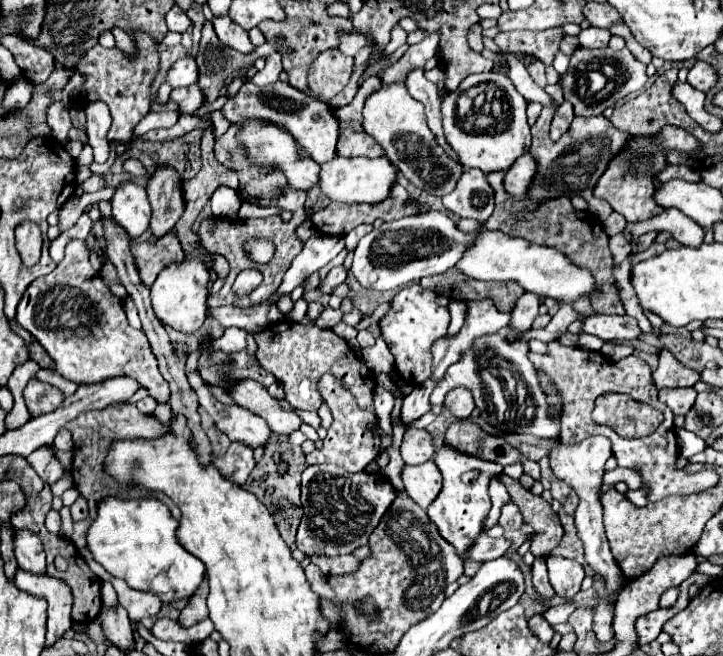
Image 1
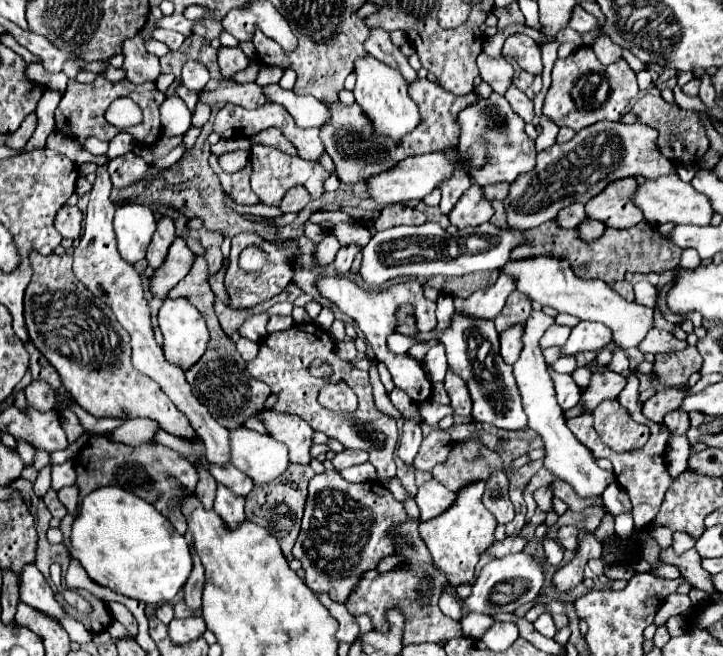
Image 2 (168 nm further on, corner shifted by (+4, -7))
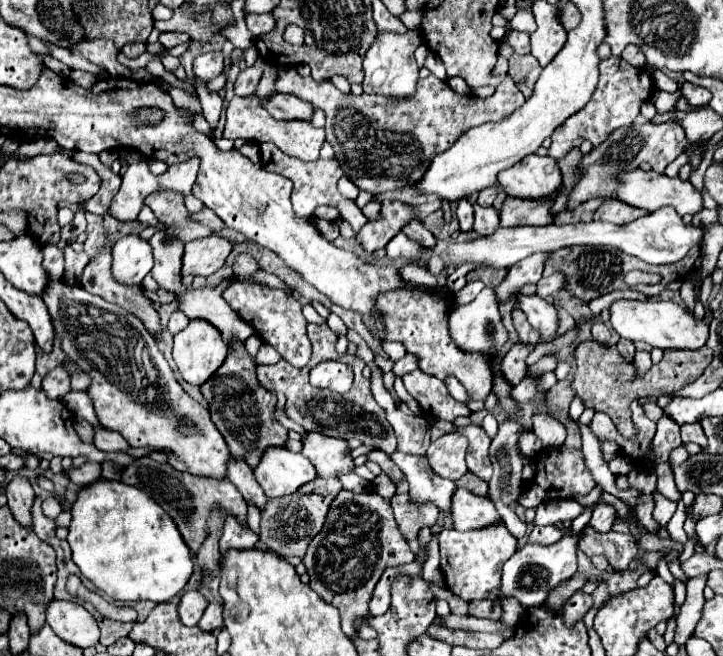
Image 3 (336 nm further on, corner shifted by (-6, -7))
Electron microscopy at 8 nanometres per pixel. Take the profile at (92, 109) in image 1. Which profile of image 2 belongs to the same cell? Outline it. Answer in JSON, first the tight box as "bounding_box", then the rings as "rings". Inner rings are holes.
{"bounding_box":[73,163,229,465],"rings":[[[105,163],[99,165],[95,173],[97,173],[97,177],[95,177],[95,183],[91,189],[91,201],[89,201],[87,215],[85,215],[83,235],[81,235],[81,241],[73,253],[73,273],[97,299],[101,299],[103,303],[107,303],[111,307],[111,311],[117,317],[117,321],[121,323],[121,327],[129,333],[133,367],[137,371],[141,371],[143,375],[155,379],[161,385],[161,389],[167,393],[167,397],[177,405],[177,409],[181,409],[187,415],[191,427],[197,431],[197,435],[201,437],[201,441],[205,445],[207,461],[223,465],[229,461],[229,431],[223,429],[211,417],[207,407],[193,395],[191,385],[185,379],[185,373],[179,367],[173,367],[163,357],[163,349],[155,343],[151,321],[149,321],[149,307],[143,297],[141,277],[135,271],[135,267],[131,263],[127,263],[117,251],[117,241],[115,241],[115,231],[113,231],[115,203],[109,199],[111,181],[109,181],[107,165]]]}

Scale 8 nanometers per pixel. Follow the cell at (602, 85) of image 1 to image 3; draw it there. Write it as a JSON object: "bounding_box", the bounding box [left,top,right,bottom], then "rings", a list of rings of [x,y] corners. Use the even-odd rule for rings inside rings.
{"bounding_box":[547,57,653,159],"rings":[[[609,57],[609,59],[601,61],[599,69],[601,69],[601,79],[599,79],[597,91],[593,93],[589,105],[585,105],[579,113],[571,115],[571,119],[567,119],[563,125],[559,125],[559,129],[555,129],[553,143],[547,153],[549,157],[553,157],[553,159],[565,157],[573,147],[579,147],[583,143],[583,139],[591,141],[595,147],[601,145],[615,129],[629,127],[635,121],[635,117],[639,115],[641,103],[645,103],[653,93],[651,75],[643,69],[629,65],[621,57]]]}

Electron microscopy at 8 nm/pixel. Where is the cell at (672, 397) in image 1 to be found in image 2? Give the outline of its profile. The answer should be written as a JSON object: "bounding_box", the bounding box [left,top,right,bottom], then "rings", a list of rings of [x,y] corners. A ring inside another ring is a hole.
{"bounding_box":[665,411,689,435],"rings":[[[671,411],[665,415],[665,427],[675,435],[685,435],[689,429],[689,415],[683,411]]]}

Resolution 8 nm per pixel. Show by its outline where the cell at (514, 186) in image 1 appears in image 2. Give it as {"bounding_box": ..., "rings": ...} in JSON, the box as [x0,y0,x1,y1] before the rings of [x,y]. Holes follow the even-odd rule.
{"bounding_box":[483,183,509,201],"rings":[[[501,183],[501,185],[489,185],[489,187],[485,187],[483,191],[485,191],[485,197],[487,197],[489,201],[493,201],[493,199],[505,201],[505,197],[507,197],[507,193],[509,193],[509,183]]]}

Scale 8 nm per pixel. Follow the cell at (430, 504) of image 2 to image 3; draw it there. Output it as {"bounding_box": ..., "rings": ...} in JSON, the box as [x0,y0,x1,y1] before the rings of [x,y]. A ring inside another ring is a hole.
{"bounding_box":[451,487,503,531],"rings":[[[459,487],[455,491],[451,519],[453,519],[453,525],[457,531],[483,529],[483,527],[489,527],[489,525],[503,521],[503,517],[497,513],[497,509],[489,497],[471,495],[463,487]]]}

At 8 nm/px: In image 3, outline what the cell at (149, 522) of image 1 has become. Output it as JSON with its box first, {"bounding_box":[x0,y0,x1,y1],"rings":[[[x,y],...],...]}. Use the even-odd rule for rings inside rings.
{"bounding_box":[67,481,193,603],"rings":[[[95,481],[87,487],[81,487],[77,501],[71,507],[67,541],[73,551],[73,561],[97,589],[117,601],[149,599],[163,603],[181,593],[193,573],[191,551],[187,551],[187,545],[181,539],[183,537],[175,529],[171,517],[163,513],[163,509],[147,493],[121,481]]]}

